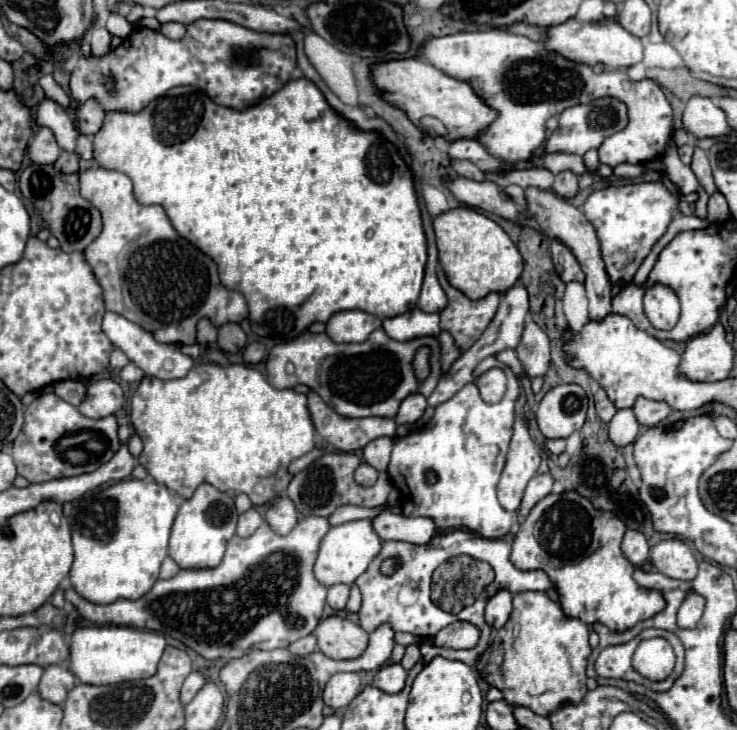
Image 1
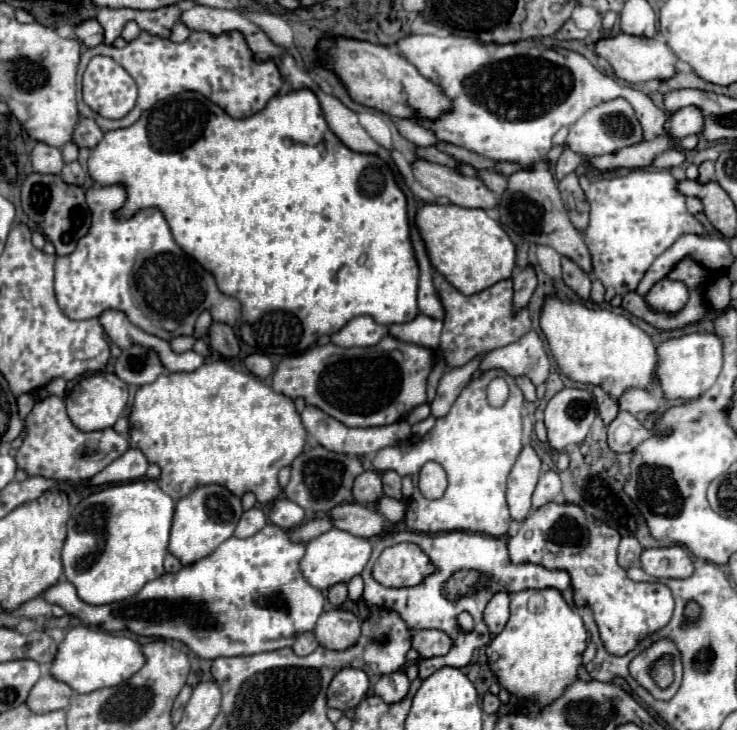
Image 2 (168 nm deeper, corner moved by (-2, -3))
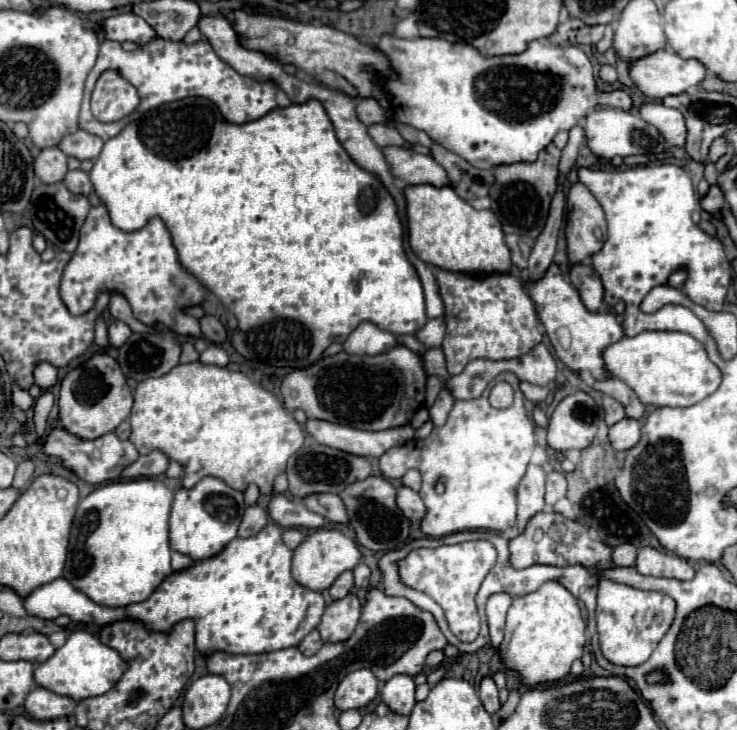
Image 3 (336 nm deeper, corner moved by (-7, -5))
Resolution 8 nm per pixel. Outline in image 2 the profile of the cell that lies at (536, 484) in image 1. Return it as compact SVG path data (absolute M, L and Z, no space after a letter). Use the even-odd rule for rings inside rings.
M556 471L542 473L542 477L540 477L538 485L536 485L536 491L532 495L532 507L538 509L538 507L554 501L558 497L560 489L562 489L562 483L560 483L560 477L558 477Z

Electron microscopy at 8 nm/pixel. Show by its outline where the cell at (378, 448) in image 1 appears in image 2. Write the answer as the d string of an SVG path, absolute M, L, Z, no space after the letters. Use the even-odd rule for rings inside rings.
M388 471L388 473L382 473L382 481L384 481L384 493L392 499L398 499L402 501L402 477L396 473L396 471Z

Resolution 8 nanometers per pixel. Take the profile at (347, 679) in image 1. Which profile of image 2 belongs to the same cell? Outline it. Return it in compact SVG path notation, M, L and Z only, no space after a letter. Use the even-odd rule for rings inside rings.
M344 667L328 687L328 707L348 711L354 709L368 693L368 675L362 669Z

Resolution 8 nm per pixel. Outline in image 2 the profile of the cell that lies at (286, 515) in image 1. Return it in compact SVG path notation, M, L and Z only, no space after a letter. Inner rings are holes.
M276 499L276 501L272 503L272 507L270 507L268 519L270 519L270 523L278 525L280 529L290 531L290 529L298 527L298 525L304 521L304 515L306 515L306 511L300 509L300 505L296 505L294 501Z

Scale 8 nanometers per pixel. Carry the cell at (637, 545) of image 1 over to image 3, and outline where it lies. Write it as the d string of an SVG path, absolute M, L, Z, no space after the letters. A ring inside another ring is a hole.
M623 543L623 545L615 547L615 551L613 551L613 563L617 567L631 567L637 561L637 551L639 549L633 543Z

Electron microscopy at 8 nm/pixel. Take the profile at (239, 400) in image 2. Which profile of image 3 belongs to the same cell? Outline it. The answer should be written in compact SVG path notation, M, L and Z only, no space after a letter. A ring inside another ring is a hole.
M201 363L177 365L169 375L141 381L137 385L129 421L129 441L141 455L147 455L149 451L165 451L171 461L183 465L185 473L181 477L181 487L195 487L203 477L213 475L237 491L245 491L247 485L255 483L263 495L271 495L275 477L285 471L289 457L299 451L305 439L303 427L285 411L283 403L271 391L251 381L245 373Z

